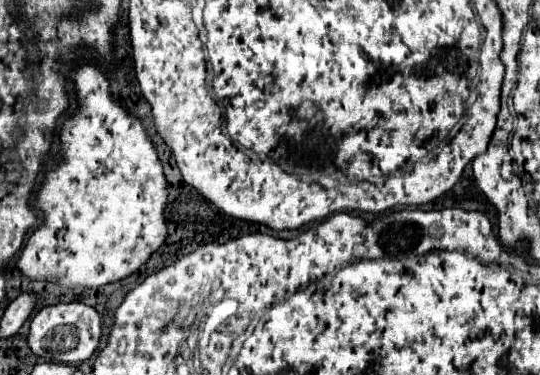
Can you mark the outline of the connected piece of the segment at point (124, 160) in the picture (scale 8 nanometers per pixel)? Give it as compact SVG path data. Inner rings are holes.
M84 61L72 73L78 93L78 111L66 119L60 131L60 147L64 161L52 167L38 193L38 209L44 211L44 225L30 235L16 267L30 279L54 281L64 287L100 287L134 273L166 239L164 225L166 207L166 177L158 161L156 149L148 139L140 121L122 111L122 105L112 99L108 79L94 61Z

